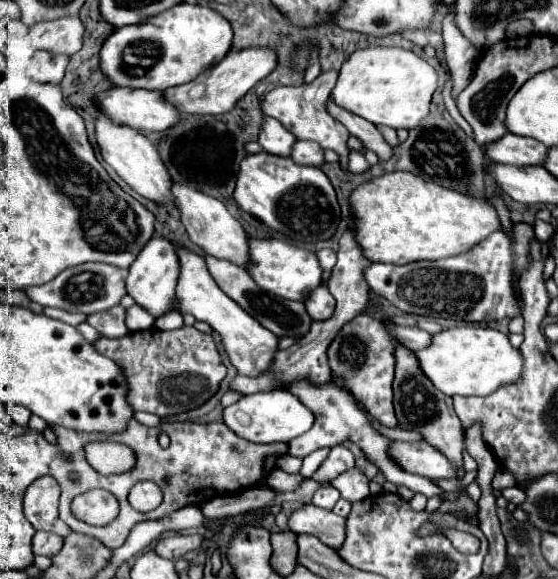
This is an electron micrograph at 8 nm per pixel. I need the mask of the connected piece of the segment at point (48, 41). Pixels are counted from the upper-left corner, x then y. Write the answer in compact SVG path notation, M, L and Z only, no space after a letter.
M65 16L59 20L47 20L31 26L29 38L35 50L47 50L51 54L73 56L83 46L85 26L79 16Z

